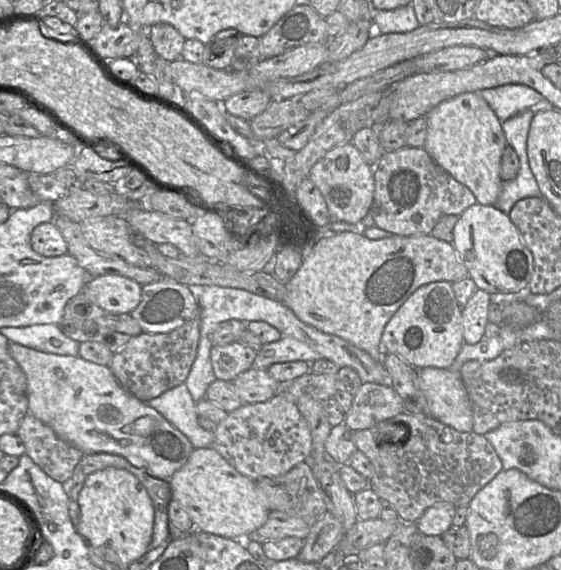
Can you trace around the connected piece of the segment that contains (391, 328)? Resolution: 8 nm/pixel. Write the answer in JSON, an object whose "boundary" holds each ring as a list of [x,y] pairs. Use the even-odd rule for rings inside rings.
{"boundary":[[[432,282],[420,286],[401,305],[386,324],[381,346],[416,369],[449,368],[463,346],[462,307],[457,302],[452,283]]]}

